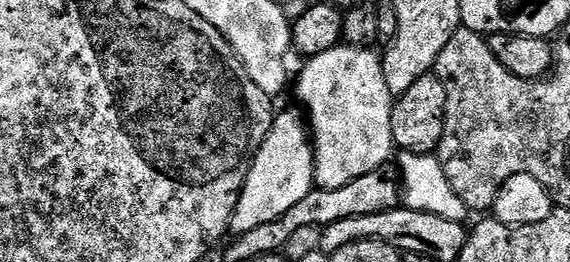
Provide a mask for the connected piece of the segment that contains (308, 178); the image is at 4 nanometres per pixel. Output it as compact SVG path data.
M278 111L274 115L273 125L263 142L263 146L255 154L253 164L249 167L249 173L245 179L241 197L235 206L235 214L233 215L233 223L231 225L232 231L237 236L242 236L247 234L247 230L256 230L259 226L264 226L267 222L287 214L287 210L291 210L291 206L296 206L297 203L303 202L303 198L307 198L307 194L313 191L314 187L313 145L310 133L307 131L302 117L300 120L293 112Z

